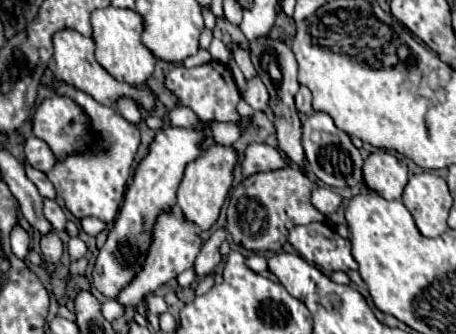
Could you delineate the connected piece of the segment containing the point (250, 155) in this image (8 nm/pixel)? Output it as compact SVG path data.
M249 144L245 150L243 160L243 174L251 176L255 172L269 172L285 168L287 160L283 160L283 154L267 144Z

